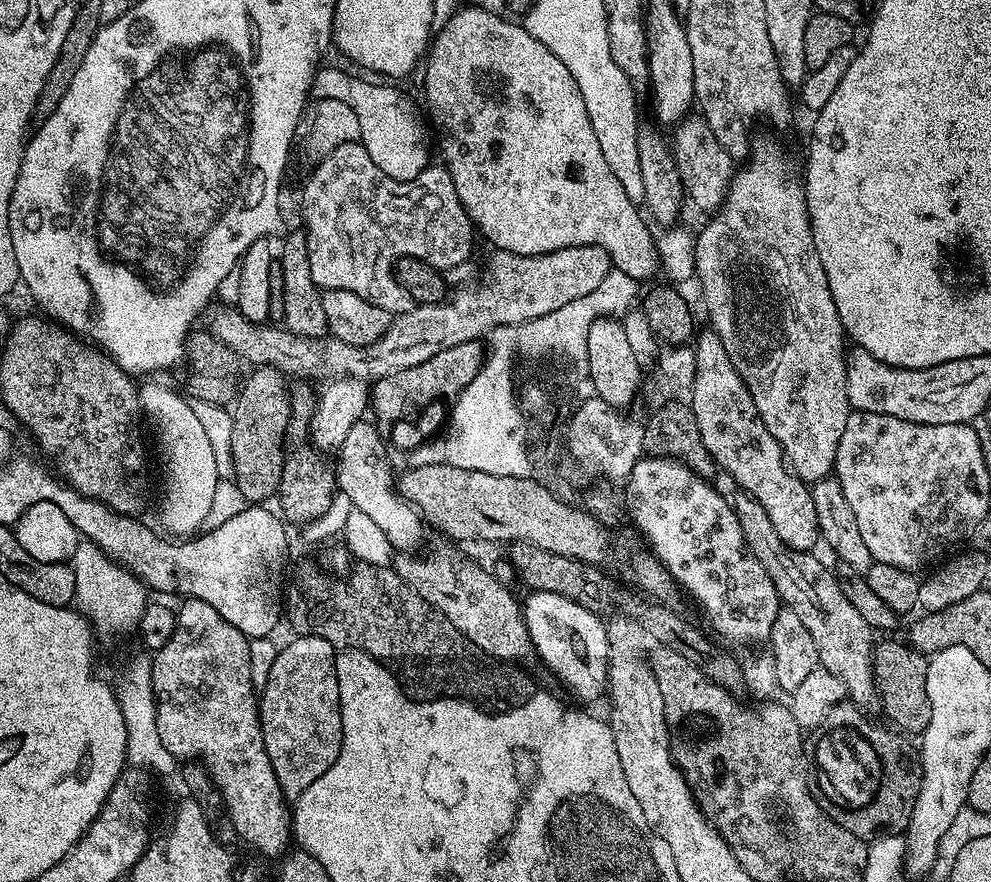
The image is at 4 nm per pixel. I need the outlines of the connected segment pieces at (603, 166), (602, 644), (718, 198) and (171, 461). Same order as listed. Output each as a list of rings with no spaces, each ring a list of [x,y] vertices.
[[[475,6],[461,7],[433,37],[423,65],[423,68],[425,67],[424,100],[428,103],[427,115],[430,117],[435,139],[437,141],[440,139],[440,152],[444,155],[442,164],[447,168],[454,182],[454,190],[458,190],[458,198],[472,219],[475,231],[479,235],[481,232],[493,244],[491,246],[493,249],[513,252],[519,256],[541,256],[566,250],[570,246],[598,246],[608,252],[613,269],[628,274],[634,280],[645,282],[655,272],[657,274],[661,267],[657,252],[657,237],[644,225],[635,202],[628,197],[623,182],[616,177],[615,172],[608,165],[608,156],[604,153],[605,145],[598,138],[598,134],[594,134],[594,128],[590,126],[586,104],[582,102],[582,94],[570,70],[566,70],[566,66],[554,56],[553,52],[534,38],[522,24],[516,23],[516,25],[507,20],[505,17],[486,13]]]
[[[529,591],[527,593],[528,597],[523,597],[522,607],[524,609],[524,621],[528,627],[528,633],[532,639],[532,647],[538,656],[544,659],[544,664],[557,676],[560,680],[565,680],[568,683],[568,688],[577,696],[580,700],[596,700],[605,695],[606,689],[608,687],[608,629],[606,627],[605,621],[601,619],[597,613],[586,610],[582,606],[578,606],[578,602],[574,602],[570,598],[562,598],[562,594],[550,594],[549,592],[534,592]]]
[[[692,114],[680,120],[675,125],[674,131],[676,131],[674,155],[678,174],[681,176],[683,195],[688,200],[692,199],[694,207],[705,208],[708,214],[715,213],[728,197],[728,188],[734,175],[733,158],[730,154],[726,154],[726,150],[722,150],[718,138],[714,138],[714,130],[710,130],[704,117],[699,114]]]
[[[143,384],[139,385],[140,406],[143,415],[152,423],[156,431],[156,444],[160,447],[160,460],[164,463],[164,497],[160,500],[160,520],[164,523],[163,531],[176,538],[188,538],[199,533],[207,525],[208,515],[214,502],[214,490],[221,480],[218,474],[217,463],[214,462],[213,447],[210,446],[209,435],[201,421],[190,410],[187,399],[181,397],[172,388],[164,384]]]

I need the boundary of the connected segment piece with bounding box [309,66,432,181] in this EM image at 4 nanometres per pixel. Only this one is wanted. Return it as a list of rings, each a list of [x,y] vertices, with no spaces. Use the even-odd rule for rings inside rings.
[[[322,66],[312,79],[309,95],[316,102],[335,98],[350,106],[350,110],[358,117],[359,143],[366,149],[374,164],[387,177],[396,181],[410,181],[429,167],[430,142],[432,143],[429,125],[422,112],[422,117],[420,116],[417,106],[408,95],[386,85],[389,83],[374,82],[352,76],[340,68],[332,70]]]

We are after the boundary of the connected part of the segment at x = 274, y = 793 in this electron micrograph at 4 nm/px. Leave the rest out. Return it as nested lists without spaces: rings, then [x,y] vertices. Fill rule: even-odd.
[[[185,599],[181,608],[175,609],[176,625],[172,631],[172,637],[165,644],[155,649],[154,655],[151,657],[152,662],[152,689],[154,690],[154,698],[156,699],[156,721],[158,722],[158,735],[162,738],[162,746],[166,750],[170,750],[170,754],[175,756],[180,762],[196,762],[203,764],[207,768],[208,773],[212,775],[212,781],[218,786],[218,790],[224,799],[224,807],[227,814],[233,820],[237,834],[241,841],[246,842],[252,848],[257,848],[260,852],[265,852],[268,856],[279,857],[281,854],[289,851],[288,839],[293,839],[292,817],[290,815],[290,804],[286,799],[283,790],[280,788],[280,780],[276,777],[274,766],[270,762],[270,754],[266,754],[266,742],[262,734],[262,726],[260,725],[260,706],[258,703],[257,693],[251,680],[251,662],[249,660],[249,637],[242,634],[242,630],[238,630],[234,626],[230,626],[230,622],[226,622],[226,618],[222,618],[222,614],[218,614],[218,610],[214,610],[214,606],[210,606],[210,602],[202,602],[201,600]]]

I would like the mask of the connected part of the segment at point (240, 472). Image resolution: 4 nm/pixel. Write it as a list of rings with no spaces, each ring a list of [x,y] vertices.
[[[256,366],[251,370],[253,372],[249,376],[247,373],[246,379],[241,383],[239,393],[234,401],[234,407],[230,412],[233,420],[230,448],[233,456],[233,477],[238,490],[242,490],[242,494],[248,500],[249,505],[260,506],[268,502],[271,496],[273,499],[280,491],[282,470],[286,459],[284,442],[286,443],[289,439],[288,427],[291,422],[292,393],[290,385],[288,386],[289,381],[284,373],[279,372],[277,368]]]

